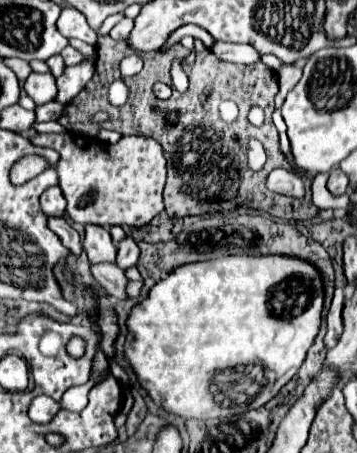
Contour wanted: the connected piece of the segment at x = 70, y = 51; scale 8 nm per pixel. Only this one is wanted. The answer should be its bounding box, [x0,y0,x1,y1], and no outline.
[60,45,84,66]

